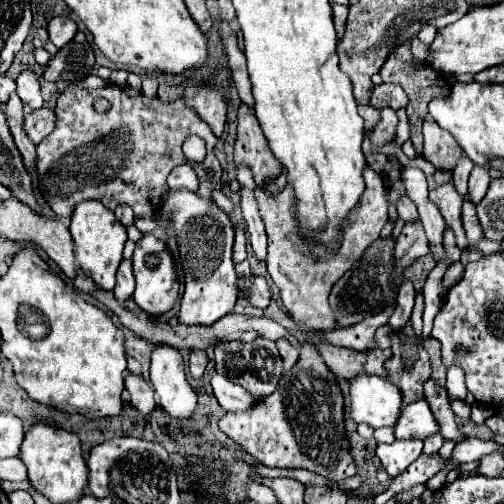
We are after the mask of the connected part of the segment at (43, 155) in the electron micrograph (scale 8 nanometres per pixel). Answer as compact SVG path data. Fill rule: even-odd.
M69 84L57 100L55 106L57 112L57 126L55 130L43 138L43 142L37 146L37 172L39 172L39 188L43 188L45 192L45 200L49 202L51 210L57 216L71 216L75 204L83 202L83 200L99 200L103 202L109 210L115 210L121 204L127 204L133 208L135 216L139 218L155 218L157 226L171 226L171 222L167 218L161 218L161 206L165 200L165 194L169 192L167 184L167 174L179 166L189 162L183 152L181 152L181 144L189 134L197 134L205 140L207 144L207 156L203 164L197 162L189 162L191 166L195 166L197 178L199 178L199 190L197 194L205 200L211 200L211 194L215 190L221 190L221 166L219 160L213 154L213 148L217 144L217 136L209 130L209 126L205 124L205 120L185 104L183 98L177 98L173 102L163 102L161 98L147 98L143 94L137 96L129 96L127 90L123 86L117 84L107 84L99 90L87 90L79 84ZM97 98L107 98L111 102L111 108L103 114L99 114L93 108L93 102ZM205 168L213 168L215 178L209 180Z

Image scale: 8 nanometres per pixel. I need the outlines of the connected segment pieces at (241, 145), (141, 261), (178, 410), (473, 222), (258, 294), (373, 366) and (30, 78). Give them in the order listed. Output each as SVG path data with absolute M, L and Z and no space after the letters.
M247 104L237 110L237 138L235 138L235 162L247 164L253 170L257 186L265 186L281 174L281 162L273 156L263 136L263 130Z
M145 234L137 244L135 244L135 252L133 252L133 274L135 274L135 294L133 300L151 316L161 316L167 310L173 308L177 296L179 296L179 288L175 286L177 280L177 272L175 272L175 264L173 264L173 256L167 248L167 244L159 238L155 238L153 234Z
M157 344L153 348L153 352L151 352L151 384L153 384L153 390L157 394L159 406L165 408L169 416L181 420L181 418L189 418L193 414L195 404L197 404L197 396L187 382L183 356L177 348L173 348L169 344Z
M469 198L463 200L461 220L463 220L463 228L465 228L469 244L477 246L477 242L483 238L483 230L479 226L479 220L477 220L477 214L475 214L475 206L473 206L473 202L469 202Z
M255 276L251 282L251 288L249 288L249 294L243 288L239 288L239 296L245 298L251 306L267 308L269 300L271 300L271 290L269 290L269 284L263 276Z
M373 348L373 350L367 350L365 356L367 356L367 360L365 360L365 372L367 374L375 374L375 376L385 376L383 362L391 356L391 350Z
M25 68L19 78L17 78L17 94L23 104L29 104L31 108L41 108L43 98L41 98L41 84L37 74L31 68Z

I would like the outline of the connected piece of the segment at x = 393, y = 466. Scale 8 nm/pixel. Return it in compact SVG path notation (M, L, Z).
M395 440L393 444L379 444L377 456L385 472L395 478L423 452L423 440Z

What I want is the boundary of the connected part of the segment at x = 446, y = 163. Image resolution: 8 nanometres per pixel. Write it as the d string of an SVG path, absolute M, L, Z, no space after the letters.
M427 116L423 122L423 136L425 136L425 148L423 158L429 160L437 170L455 170L459 158L463 156L461 146L455 142L455 138L437 126L437 122Z

